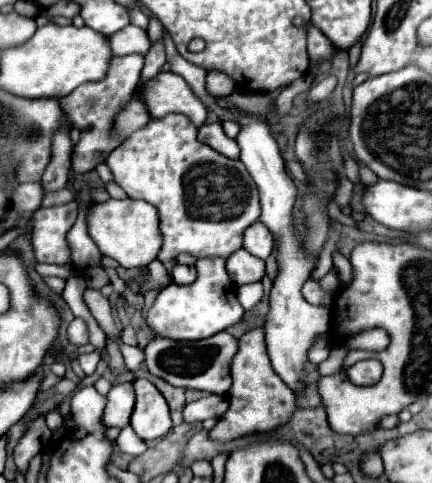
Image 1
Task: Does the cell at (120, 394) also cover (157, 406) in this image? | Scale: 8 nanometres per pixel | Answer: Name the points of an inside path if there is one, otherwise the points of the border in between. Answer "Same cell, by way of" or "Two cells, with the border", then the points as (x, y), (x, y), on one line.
Two cells, with the border (130, 424), (130, 418), (133, 414), (133, 409), (135, 406), (135, 392), (132, 386), (132, 382)

